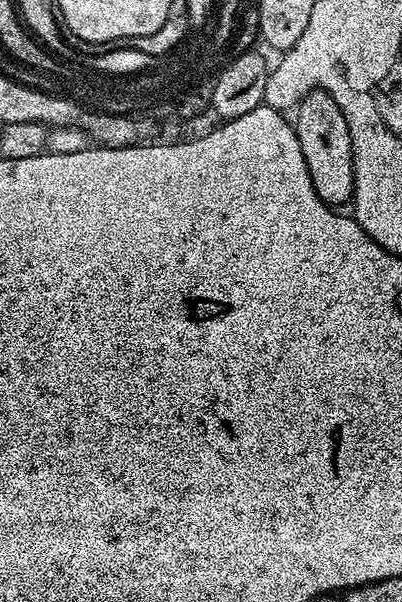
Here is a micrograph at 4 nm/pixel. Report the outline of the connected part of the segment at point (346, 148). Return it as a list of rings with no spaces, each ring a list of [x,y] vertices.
[[[313,89],[303,96],[304,99],[295,104],[294,126],[298,145],[302,145],[302,157],[308,166],[310,181],[323,203],[333,209],[343,208],[343,203],[353,198],[354,165],[352,164],[352,142],[350,129],[346,125],[346,117],[342,117],[342,109],[323,89]]]

